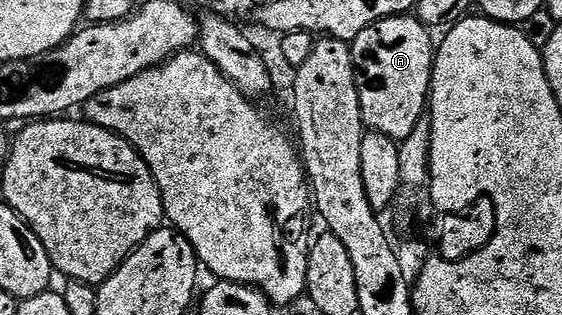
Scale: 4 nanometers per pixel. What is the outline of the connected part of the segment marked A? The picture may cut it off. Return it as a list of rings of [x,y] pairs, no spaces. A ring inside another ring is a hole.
[[[416,16],[385,17],[367,27],[351,43],[361,119],[372,132],[387,135],[398,143],[407,139],[415,123],[427,113],[435,56],[435,41],[429,38],[429,33]]]

